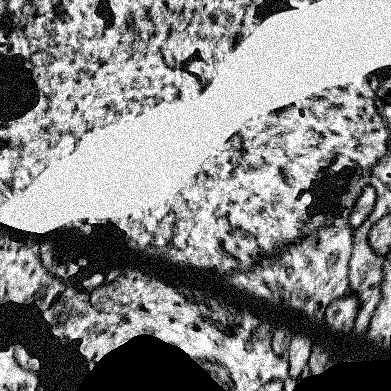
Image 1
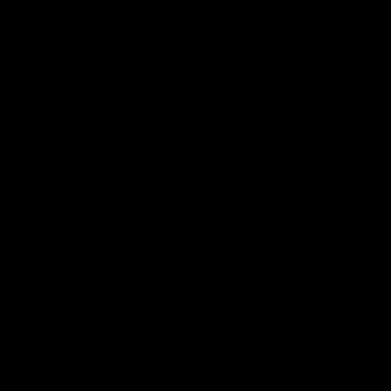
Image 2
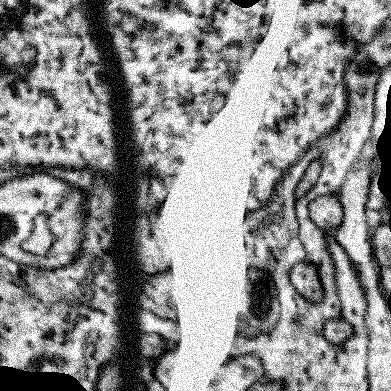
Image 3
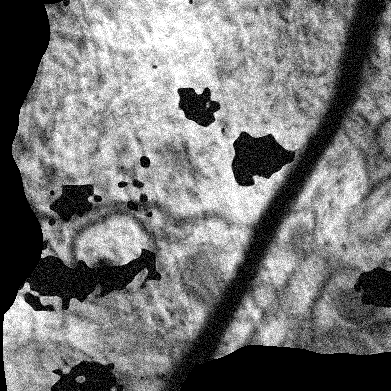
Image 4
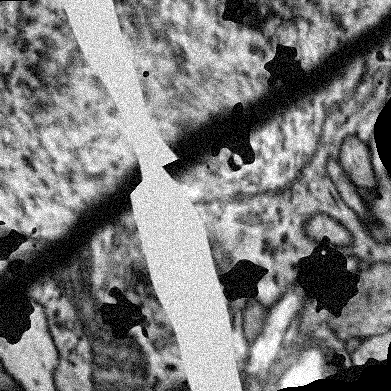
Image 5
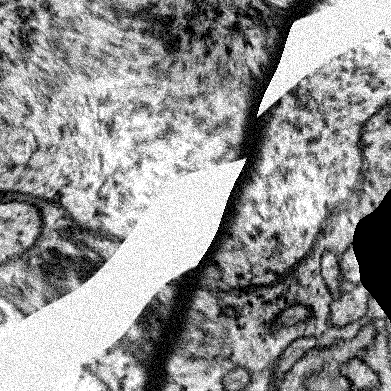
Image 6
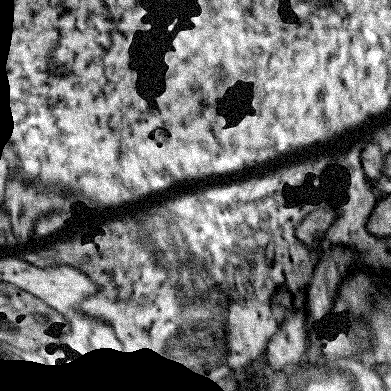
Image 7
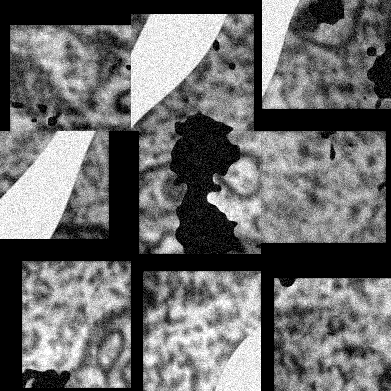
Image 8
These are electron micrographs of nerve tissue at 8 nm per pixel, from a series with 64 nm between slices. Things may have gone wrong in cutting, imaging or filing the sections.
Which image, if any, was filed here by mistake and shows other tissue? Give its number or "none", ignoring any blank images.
none

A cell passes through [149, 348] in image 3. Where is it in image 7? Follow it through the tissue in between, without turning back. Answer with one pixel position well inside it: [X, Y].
[282, 305]

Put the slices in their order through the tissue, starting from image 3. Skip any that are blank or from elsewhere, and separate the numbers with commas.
3, 1, 8, 4, 7, 6, 5

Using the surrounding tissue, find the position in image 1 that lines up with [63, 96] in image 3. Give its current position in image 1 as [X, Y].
[52, 137]

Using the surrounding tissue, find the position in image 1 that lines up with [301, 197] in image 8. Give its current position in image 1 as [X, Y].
[161, 226]

